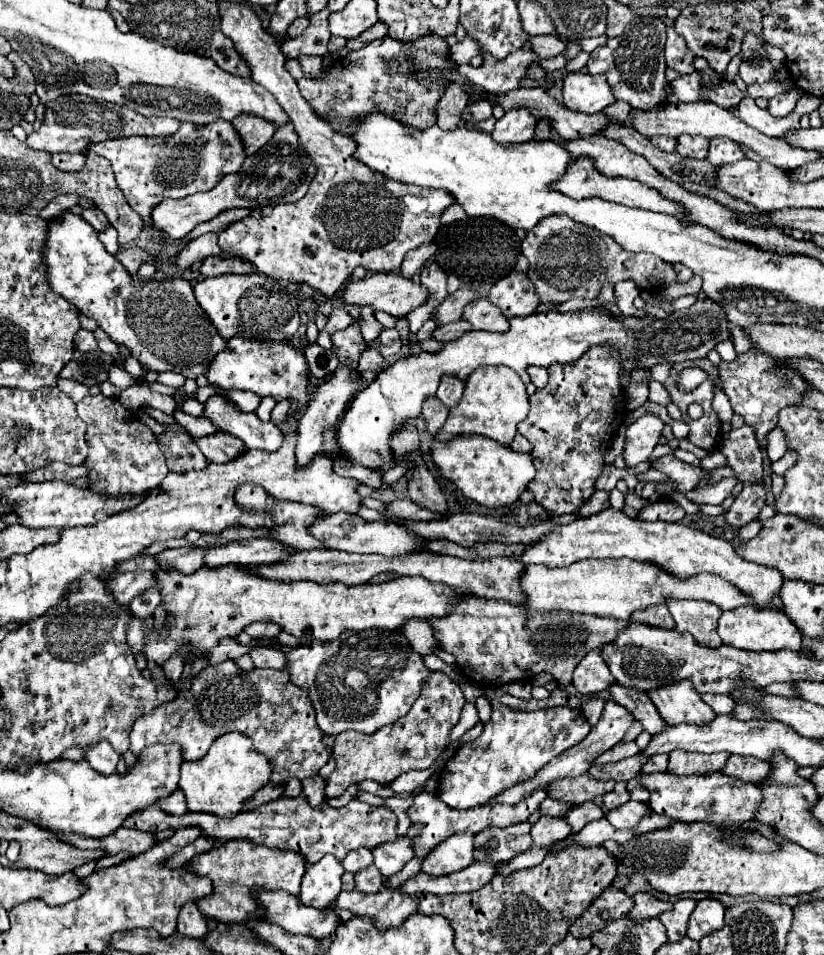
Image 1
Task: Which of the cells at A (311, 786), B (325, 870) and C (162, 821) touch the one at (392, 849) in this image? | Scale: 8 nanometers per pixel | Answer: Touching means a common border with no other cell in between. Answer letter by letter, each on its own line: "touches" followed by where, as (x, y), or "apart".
A: apart
B: apart
C: touches (386, 843)

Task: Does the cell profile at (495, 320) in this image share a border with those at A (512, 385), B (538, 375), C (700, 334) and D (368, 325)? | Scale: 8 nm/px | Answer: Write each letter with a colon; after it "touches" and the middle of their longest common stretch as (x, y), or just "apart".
A: apart
B: apart
C: touches (495, 331)
D: apart

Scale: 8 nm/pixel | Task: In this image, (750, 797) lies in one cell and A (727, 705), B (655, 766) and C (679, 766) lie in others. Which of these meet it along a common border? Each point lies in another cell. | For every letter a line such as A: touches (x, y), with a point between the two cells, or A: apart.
A: apart
B: touches (653, 772)
C: touches (693, 773)

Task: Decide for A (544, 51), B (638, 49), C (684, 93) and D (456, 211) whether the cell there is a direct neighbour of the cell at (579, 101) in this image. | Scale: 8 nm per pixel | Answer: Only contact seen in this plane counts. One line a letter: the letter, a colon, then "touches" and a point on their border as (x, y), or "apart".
A: apart
B: touches (606, 79)
C: apart
D: apart

